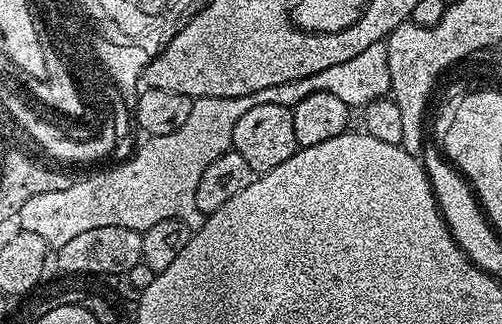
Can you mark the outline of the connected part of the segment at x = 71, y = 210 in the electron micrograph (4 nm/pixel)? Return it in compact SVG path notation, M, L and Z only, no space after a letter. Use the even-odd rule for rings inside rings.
M384 41L370 43L366 51L354 55L354 59L346 59L346 63L326 67L326 71L318 71L318 75L310 75L306 79L266 87L266 91L237 97L195 98L190 119L186 119L178 131L145 140L145 145L129 161L105 173L76 179L66 191L47 192L28 199L18 216L19 228L42 235L53 250L70 243L70 239L82 235L82 231L94 231L94 227L130 227L143 231L154 227L154 223L162 223L162 219L177 217L195 231L206 220L205 214L198 211L198 203L194 203L198 179L202 179L202 171L206 171L214 159L232 149L234 123L238 123L250 107L262 107L262 103L291 107L302 103L306 95L314 95L314 91L326 91L350 107L365 107L375 100L387 98L392 92L387 44Z

